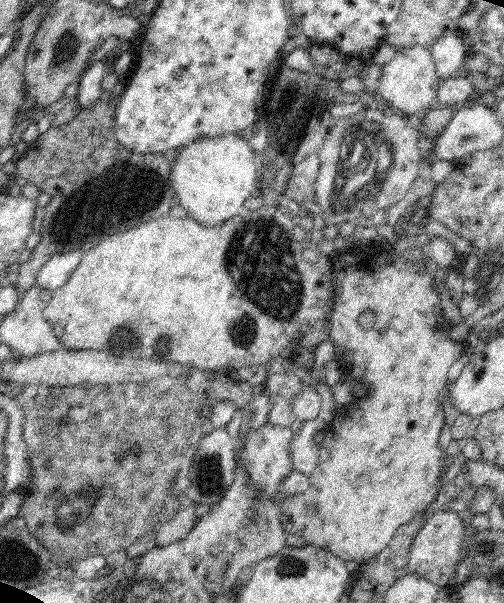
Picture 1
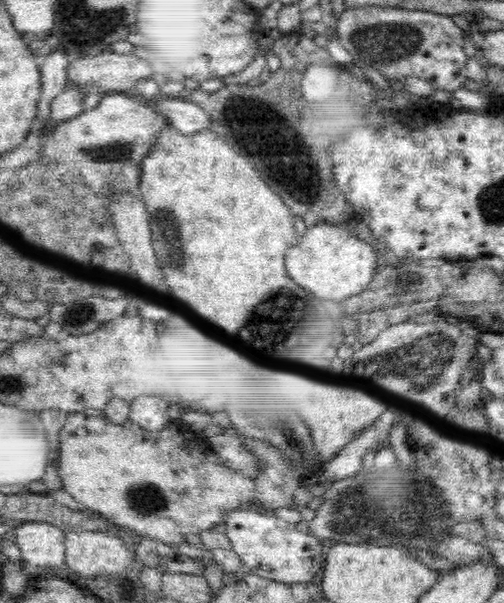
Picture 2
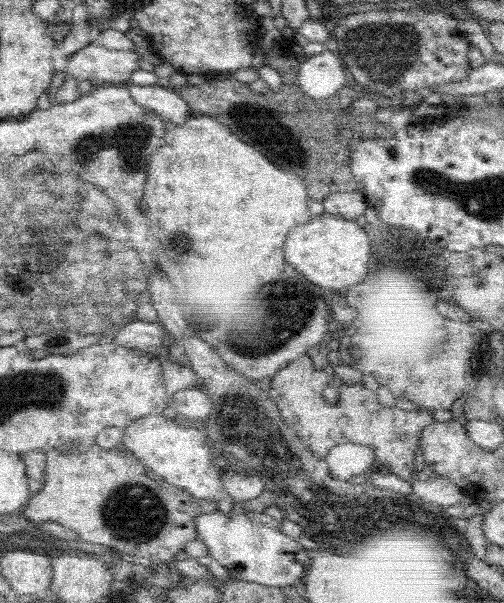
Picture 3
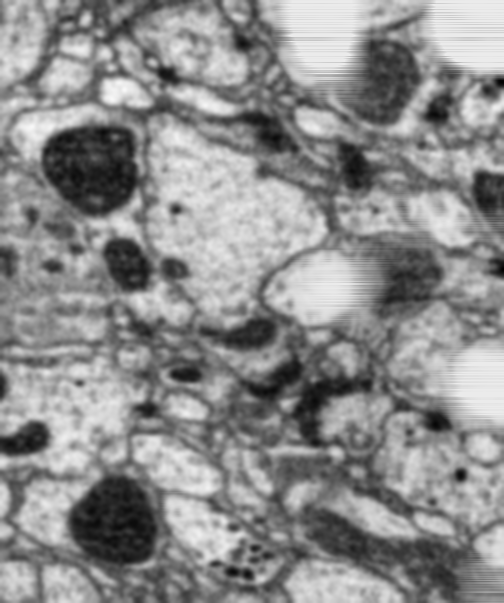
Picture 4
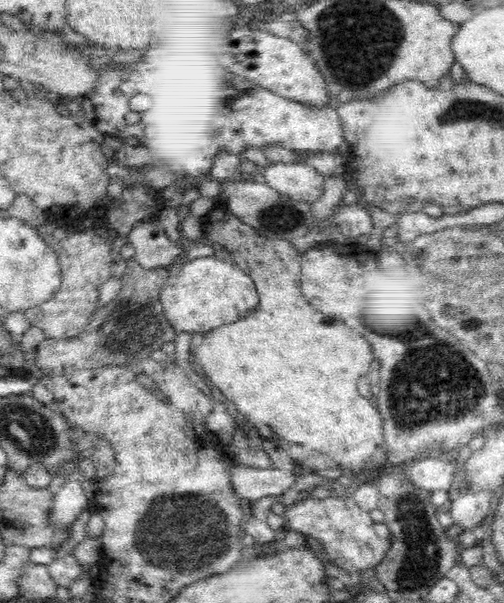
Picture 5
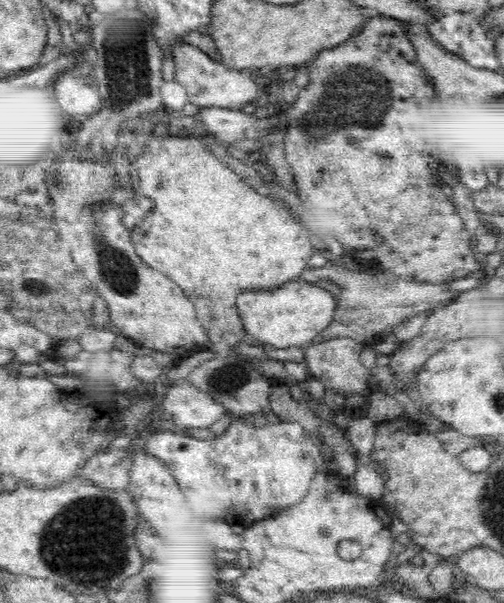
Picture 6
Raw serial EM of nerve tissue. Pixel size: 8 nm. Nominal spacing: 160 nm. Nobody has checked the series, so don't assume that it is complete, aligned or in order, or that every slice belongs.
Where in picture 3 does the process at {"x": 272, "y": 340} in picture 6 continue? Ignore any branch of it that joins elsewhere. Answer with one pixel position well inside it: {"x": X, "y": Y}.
{"x": 334, "y": 252}

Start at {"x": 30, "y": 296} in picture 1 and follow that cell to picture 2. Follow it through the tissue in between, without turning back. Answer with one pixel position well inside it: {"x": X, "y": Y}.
{"x": 103, "y": 147}

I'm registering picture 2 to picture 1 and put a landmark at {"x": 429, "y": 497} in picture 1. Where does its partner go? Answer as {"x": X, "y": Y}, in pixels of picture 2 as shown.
{"x": 150, "y": 527}

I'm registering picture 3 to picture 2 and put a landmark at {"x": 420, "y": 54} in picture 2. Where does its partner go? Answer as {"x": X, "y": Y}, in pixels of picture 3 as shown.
{"x": 427, "y": 50}

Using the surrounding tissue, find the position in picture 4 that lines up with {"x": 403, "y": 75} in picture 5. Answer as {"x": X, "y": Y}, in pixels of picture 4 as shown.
{"x": 63, "y": 490}

